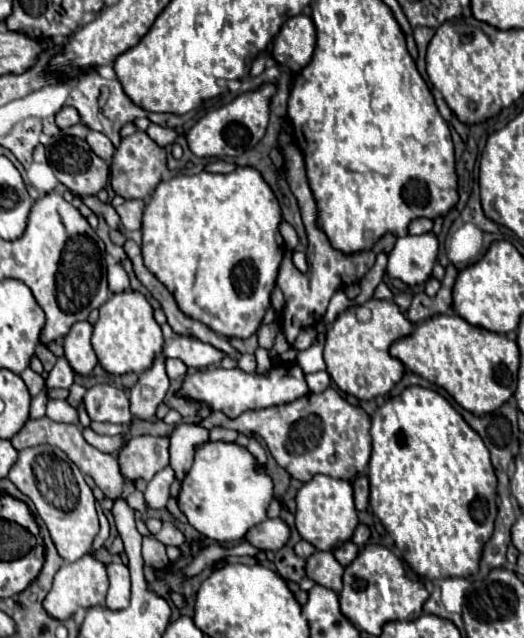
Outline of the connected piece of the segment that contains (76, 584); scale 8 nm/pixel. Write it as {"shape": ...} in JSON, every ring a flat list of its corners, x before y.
{"shape":[[85,554,77,562,69,562,69,564,63,564,59,568,59,572,55,574,55,580,53,580,53,588,49,590,49,594,43,600,43,608,45,608,45,612,51,618,55,618,55,620,67,620,79,608,101,606,105,602,105,596,107,596,107,588,109,588,107,568,101,562,97,562,95,556]]}

